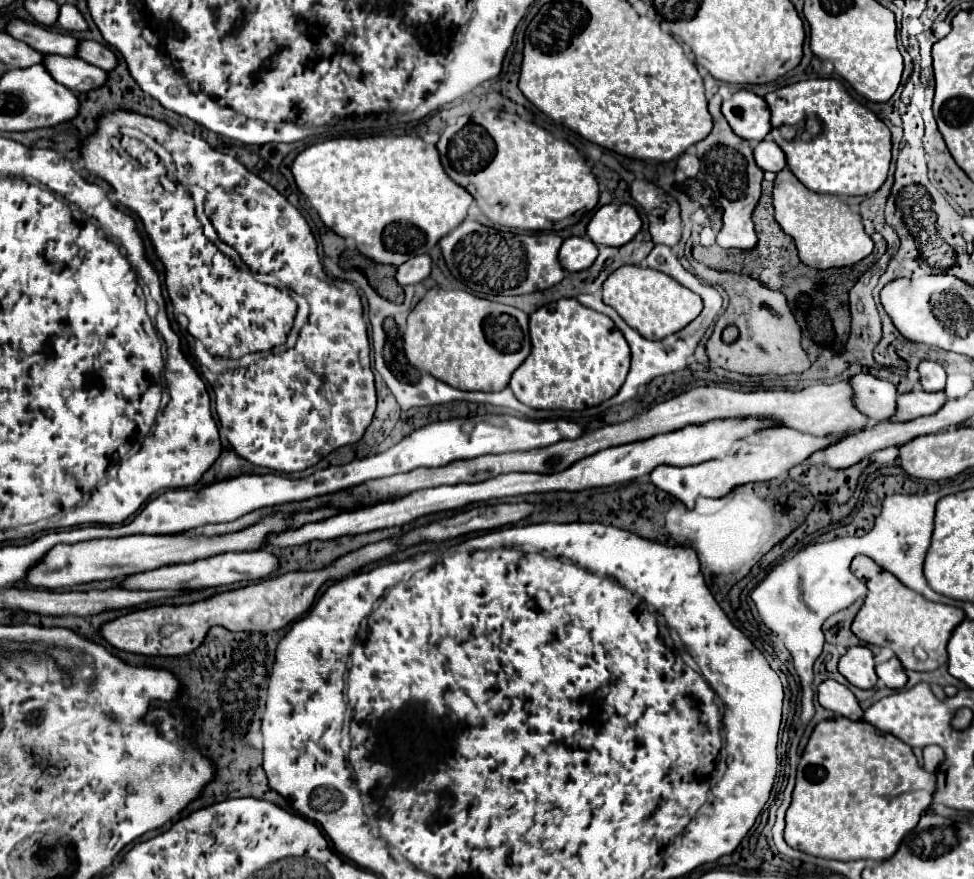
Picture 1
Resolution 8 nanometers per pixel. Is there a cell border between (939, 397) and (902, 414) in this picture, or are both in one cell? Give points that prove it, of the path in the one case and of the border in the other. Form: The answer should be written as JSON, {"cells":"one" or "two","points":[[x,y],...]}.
{"cells":"one","points":[[921,408]]}

